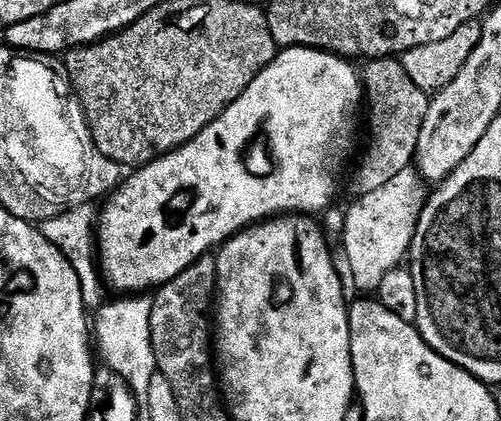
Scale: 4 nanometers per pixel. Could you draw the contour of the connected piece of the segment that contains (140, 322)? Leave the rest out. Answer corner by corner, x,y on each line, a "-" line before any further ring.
145,294
117,299
121,300
115,301
114,304
102,303
96,309
95,344
96,347
97,344
101,347
101,356
109,363
110,370
115,374
113,376
126,382
128,391
143,400
148,397
149,387
157,372
155,354
151,346
151,330
149,329
153,301

